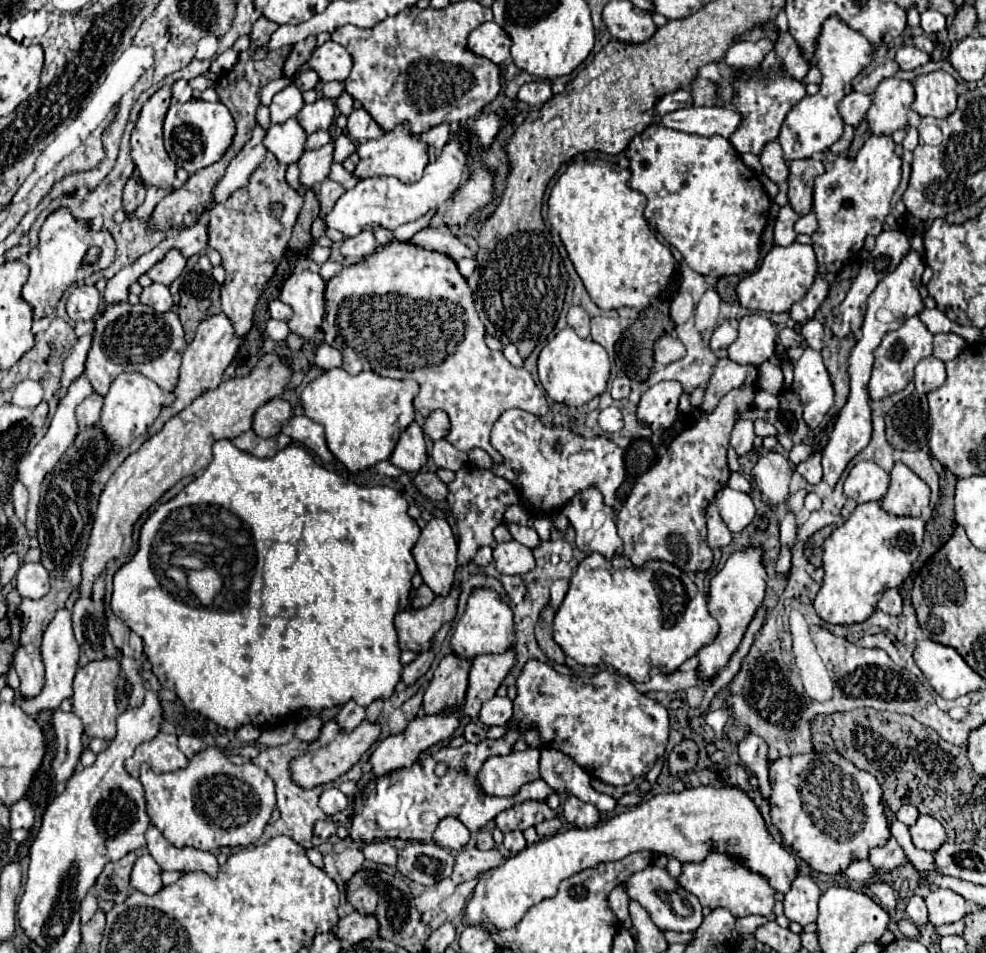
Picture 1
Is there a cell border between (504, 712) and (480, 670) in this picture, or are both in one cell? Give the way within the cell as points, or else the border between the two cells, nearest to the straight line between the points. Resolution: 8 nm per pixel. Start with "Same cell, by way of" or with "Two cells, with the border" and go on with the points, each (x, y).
Two cells, with the border (477, 720), (481, 706), (496, 695)

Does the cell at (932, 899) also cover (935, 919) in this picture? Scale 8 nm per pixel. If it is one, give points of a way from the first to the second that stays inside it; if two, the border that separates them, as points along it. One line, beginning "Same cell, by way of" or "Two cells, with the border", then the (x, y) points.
Same cell, by way of (937, 909)

